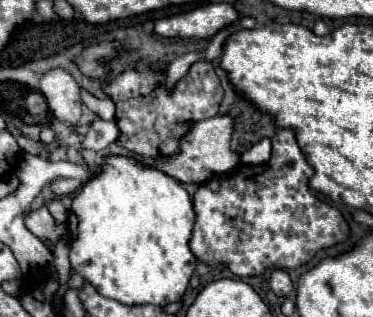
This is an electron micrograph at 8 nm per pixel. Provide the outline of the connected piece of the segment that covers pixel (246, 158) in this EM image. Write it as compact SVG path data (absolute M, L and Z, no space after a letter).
M263 138L253 148L249 148L245 154L241 154L241 164L259 166L259 164L267 162L269 156L271 156L271 140L269 138Z

